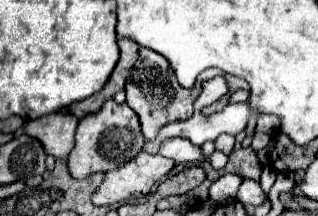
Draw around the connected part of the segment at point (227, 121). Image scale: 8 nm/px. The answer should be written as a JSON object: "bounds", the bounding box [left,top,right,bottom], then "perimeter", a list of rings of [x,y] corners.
{"bounds":[145,104,249,154],"perimeter":[[[229,104],[225,110],[215,112],[215,114],[201,114],[195,112],[189,120],[183,122],[171,122],[165,124],[159,130],[159,136],[155,140],[145,140],[145,152],[157,154],[161,144],[169,138],[187,138],[195,146],[201,146],[207,140],[215,140],[219,134],[231,134],[237,136],[245,130],[249,118],[249,106],[245,104]]]}

